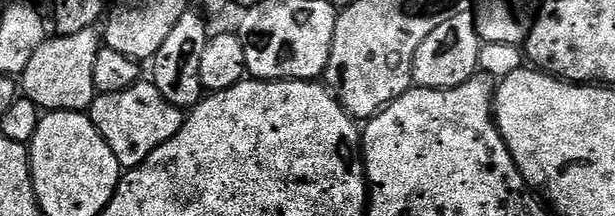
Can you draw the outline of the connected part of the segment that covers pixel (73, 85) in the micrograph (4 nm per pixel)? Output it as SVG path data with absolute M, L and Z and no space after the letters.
M86 29L77 35L61 37L52 36L43 42L29 59L29 67L21 75L21 93L28 97L40 110L73 109L90 110L97 94L93 83L93 63L97 63L97 55L101 48L101 37L95 29Z

